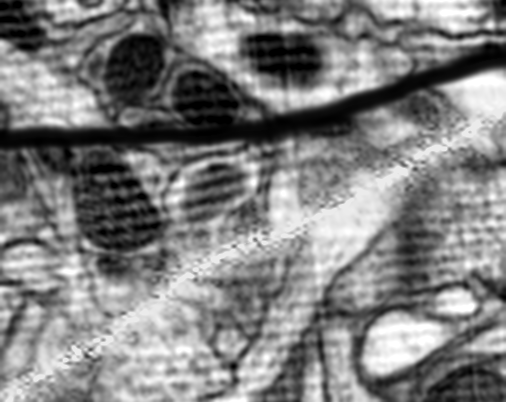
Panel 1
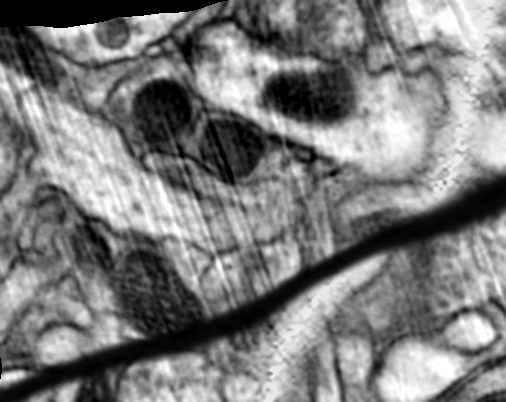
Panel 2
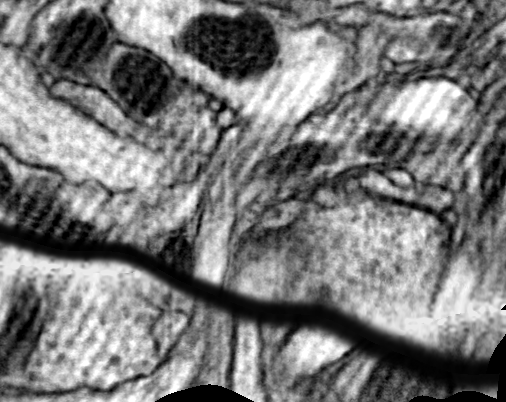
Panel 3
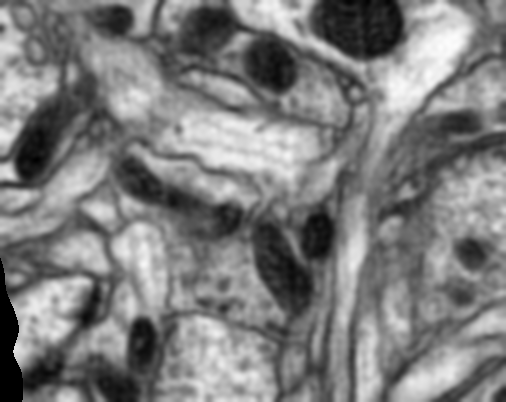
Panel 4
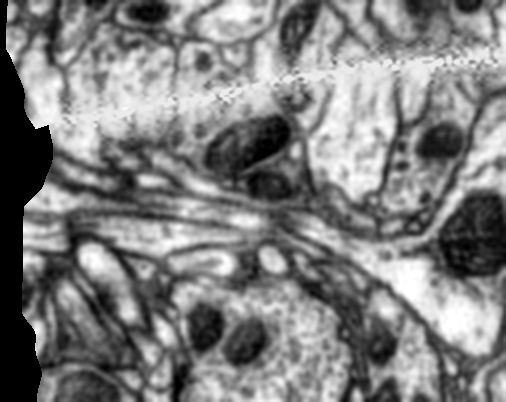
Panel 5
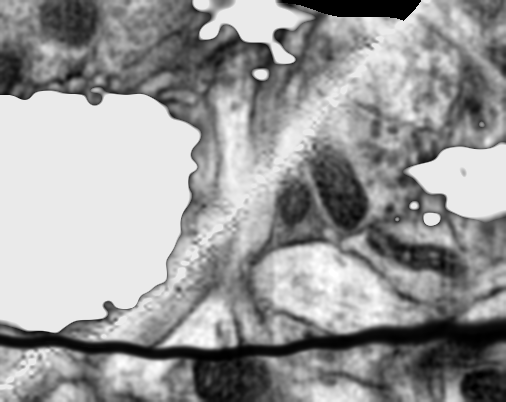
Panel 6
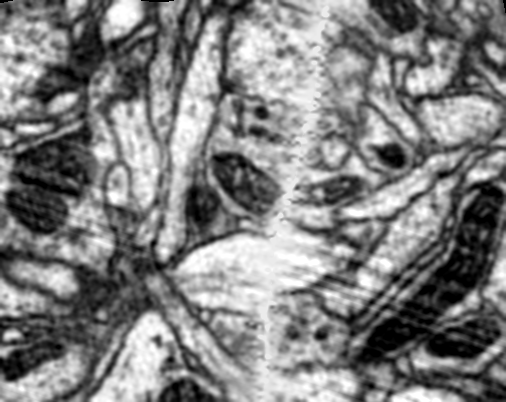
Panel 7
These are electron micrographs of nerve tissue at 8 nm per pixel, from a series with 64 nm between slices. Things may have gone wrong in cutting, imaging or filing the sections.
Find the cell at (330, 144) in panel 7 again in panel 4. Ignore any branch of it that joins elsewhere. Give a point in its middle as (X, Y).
(182, 257)

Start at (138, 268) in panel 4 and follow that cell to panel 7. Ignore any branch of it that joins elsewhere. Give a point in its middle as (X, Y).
(382, 146)

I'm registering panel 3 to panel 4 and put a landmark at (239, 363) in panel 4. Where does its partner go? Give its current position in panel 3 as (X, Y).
(118, 333)

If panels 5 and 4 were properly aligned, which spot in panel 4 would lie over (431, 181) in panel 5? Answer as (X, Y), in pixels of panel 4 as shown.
(309, 73)

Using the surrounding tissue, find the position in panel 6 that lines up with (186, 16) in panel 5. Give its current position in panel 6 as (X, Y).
(471, 140)

